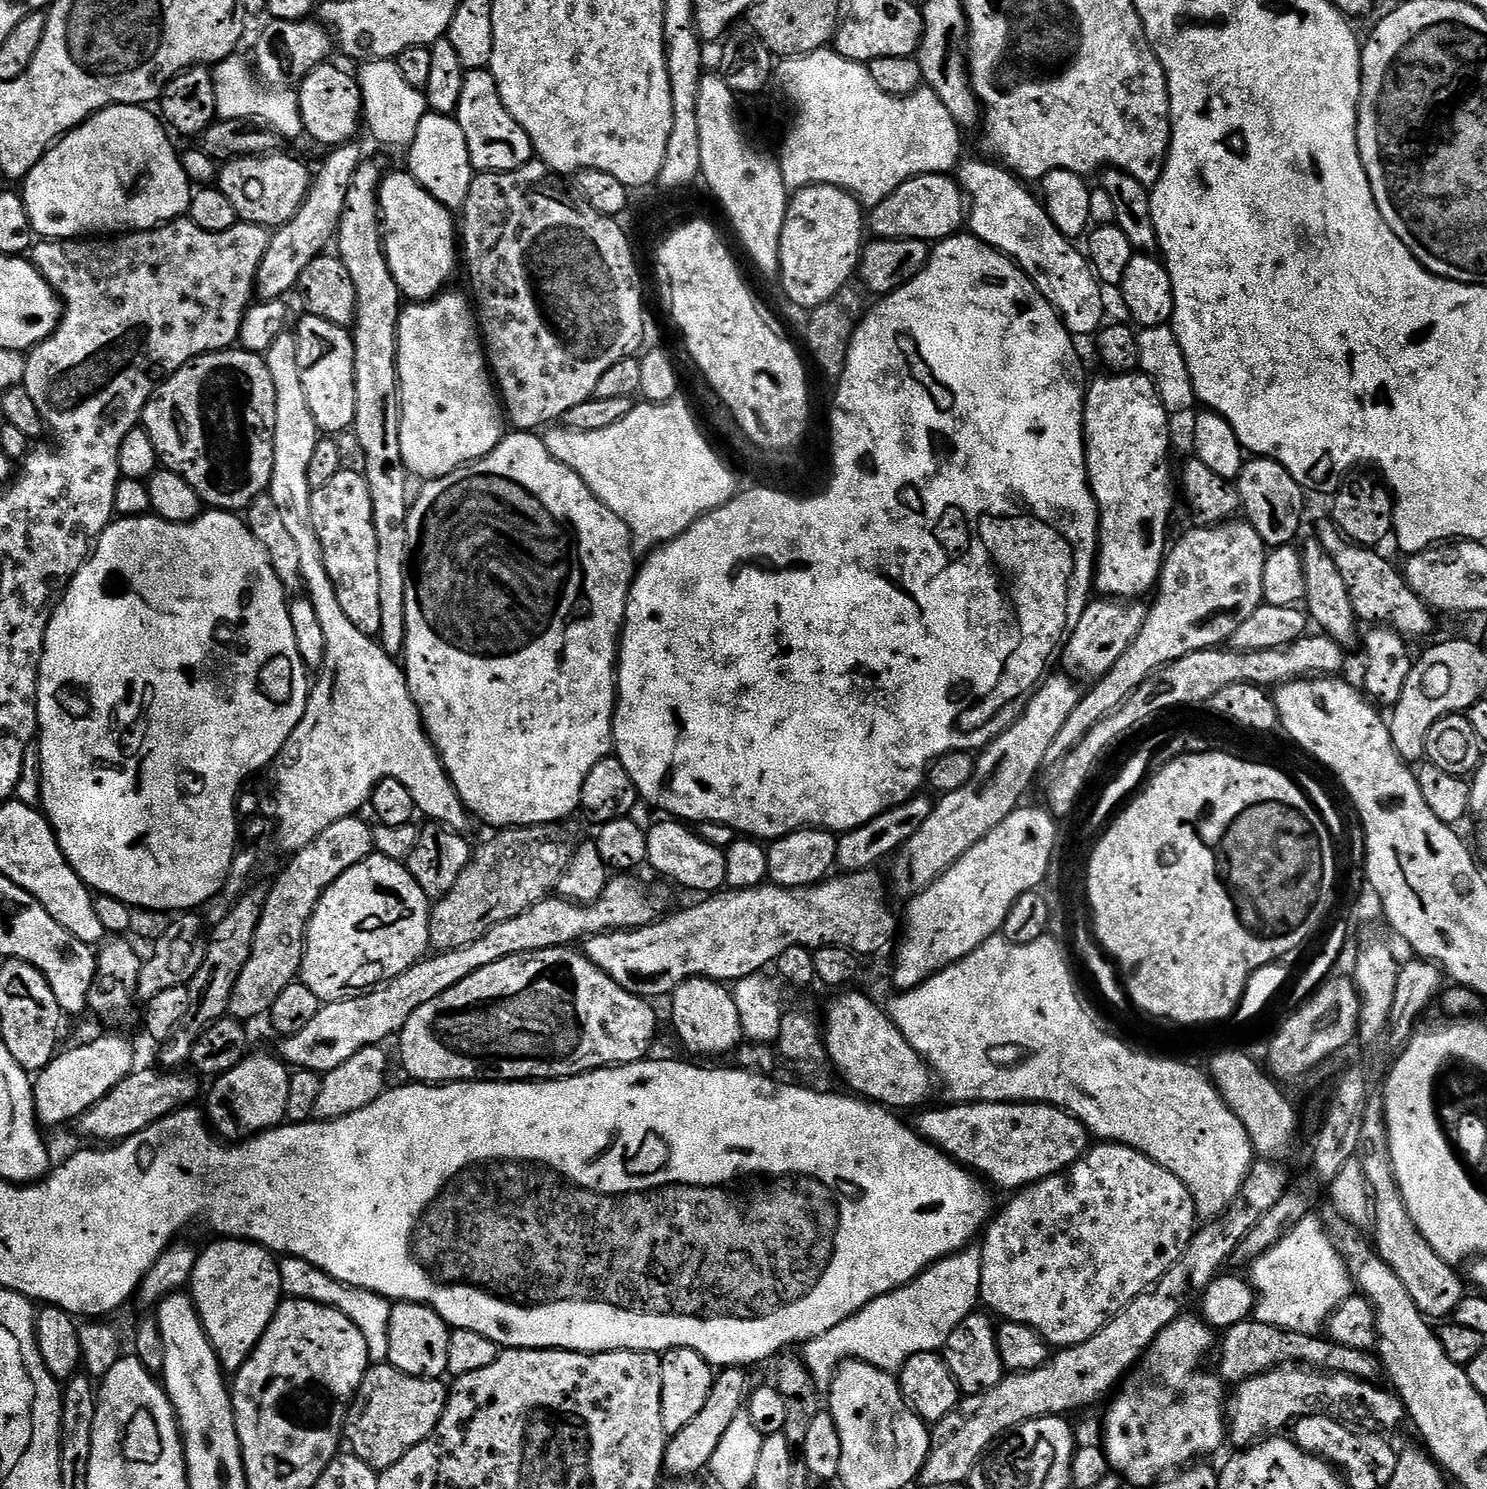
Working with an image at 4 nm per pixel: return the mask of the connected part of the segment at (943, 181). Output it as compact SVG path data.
M938 172L908 180L898 186L890 198L878 202L878 206L870 212L870 232L877 240L914 238L939 242L947 236L957 235L965 224L966 197L963 188L951 175Z

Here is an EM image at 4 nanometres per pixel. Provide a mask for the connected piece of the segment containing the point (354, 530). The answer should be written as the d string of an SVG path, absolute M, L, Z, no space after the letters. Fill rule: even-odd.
M340 471L326 486L312 489L310 514L322 542L326 574L334 582L334 594L338 594L342 610L362 634L379 637L382 610L378 606L378 534L374 531L374 502L364 474Z

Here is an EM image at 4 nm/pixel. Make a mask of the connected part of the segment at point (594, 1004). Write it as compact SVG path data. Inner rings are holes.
M572 946L547 948L537 952L523 952L510 958L502 958L502 962L494 962L490 966L482 966L470 978L462 978L458 986L438 994L426 1006L418 1006L414 1014L404 1023L403 1030L398 1033L400 1040L400 1060L409 1072L411 1079L425 1084L450 1084L453 1082L543 1082L546 1080L565 1080L571 1076L581 1076L587 1072L597 1072L599 1068L614 1068L622 1064L637 1064L645 1059L656 1040L656 1012L649 1001L636 996L630 990L618 986L614 978L610 978L583 951Z

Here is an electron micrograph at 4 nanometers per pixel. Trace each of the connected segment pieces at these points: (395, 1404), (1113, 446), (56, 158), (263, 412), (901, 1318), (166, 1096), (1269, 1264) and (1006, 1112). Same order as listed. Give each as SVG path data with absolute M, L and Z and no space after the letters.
M387 1362L372 1364L364 1373L344 1420L346 1444L352 1447L349 1448L351 1455L377 1470L394 1466L402 1454L430 1438L438 1426L450 1391L449 1385L444 1383L443 1379L411 1376Z
M1104 374L1089 383L1084 397L1084 453L1088 485L1100 510L1094 588L1101 597L1135 601L1157 587L1169 547L1168 519L1172 516L1172 472L1168 469L1170 415L1163 408L1156 383L1143 374Z
M112 104L108 108L102 108L95 116L89 116L83 124L73 128L71 132L64 133L55 144L49 148L48 153L30 170L30 174L22 181L22 195L26 214L30 214L33 233L45 240L78 240L92 238L97 234L127 234L130 232L145 232L147 228L159 228L161 224L169 224L172 220L181 219L187 213L192 201L193 185L184 173L184 167L180 164L180 156L172 145L173 137L169 129L162 123L161 117L155 111L138 104Z
M225 350L222 352L205 352L194 358L186 366L182 366L173 376L167 377L152 393L152 399L144 408L142 427L148 433L150 442L154 442L159 463L165 469L181 476L200 496L201 501L212 510L244 510L260 496L265 495L268 483L274 470L274 414L276 399L274 398L274 378L270 378L268 361L261 353L243 350Z
M971 1244L963 1251L931 1264L904 1287L874 1298L853 1316L826 1330L826 1334L803 1345L802 1359L817 1389L824 1390L831 1385L836 1369L845 1360L861 1360L870 1366L878 1366L878 1370L896 1374L907 1360L914 1358L914 1354L939 1353L946 1338L954 1334L958 1322L977 1311L981 1303L981 1286L981 1248L978 1244Z
M141 1067L133 1070L129 1076L122 1078L110 1094L103 1096L90 1110L80 1115L78 1127L84 1136L100 1142L119 1142L146 1130L154 1122L158 1122L179 1108L189 1107L192 1100L200 1092L201 1081L195 1075L187 1076L184 1070L161 1070L159 1067Z
M1317 1214L1302 1218L1270 1249L1253 1260L1250 1270L1254 1319L1298 1334L1317 1335L1327 1325L1333 1310L1354 1292L1348 1264L1328 1233L1327 1223L1324 1224Z
M1001 1102L958 1104L919 1113L918 1131L957 1164L979 1174L989 1185L1019 1190L1047 1176L1061 1175L1082 1159L1090 1147L1090 1133L1071 1112L1054 1104Z

